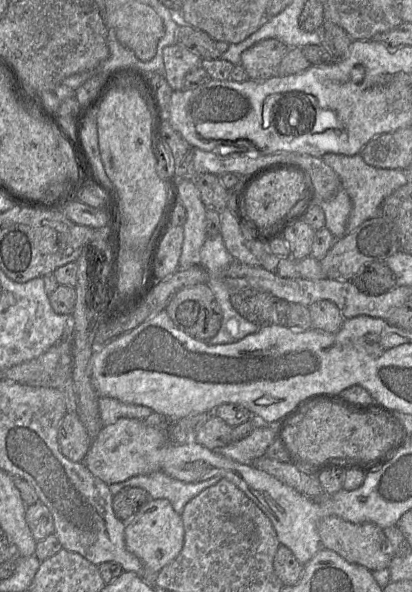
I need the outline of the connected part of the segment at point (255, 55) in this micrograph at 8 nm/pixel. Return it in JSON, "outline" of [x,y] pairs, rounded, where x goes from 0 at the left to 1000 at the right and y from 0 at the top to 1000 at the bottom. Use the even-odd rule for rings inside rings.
{"outline":[[[663,64],[636,68],[585,91],[585,110],[607,135],[638,137],[675,123],[699,79]]]}

